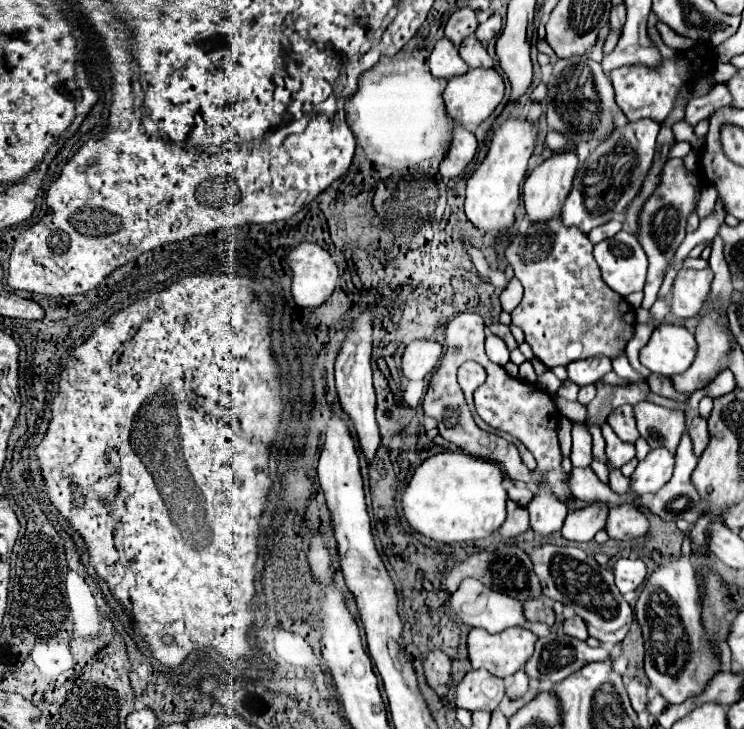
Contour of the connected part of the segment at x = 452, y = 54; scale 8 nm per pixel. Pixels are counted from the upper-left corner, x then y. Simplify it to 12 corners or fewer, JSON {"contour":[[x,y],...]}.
{"contour":[[444,37],[430,55],[434,77],[464,75],[468,65]]}

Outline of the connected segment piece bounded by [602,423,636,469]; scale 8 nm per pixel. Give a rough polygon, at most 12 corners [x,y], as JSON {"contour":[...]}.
{"contour":[[602,425],[606,457],[612,469],[636,455],[634,445],[620,441],[610,425]]}

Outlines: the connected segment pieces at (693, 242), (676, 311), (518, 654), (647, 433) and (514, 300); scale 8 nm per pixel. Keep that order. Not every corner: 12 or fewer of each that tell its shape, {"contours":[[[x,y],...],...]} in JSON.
{"contours":[[[720,201],[712,217],[704,219],[694,233],[686,235],[674,259],[684,261],[690,249],[704,241],[712,241],[726,213]],[[678,269],[670,313],[694,317],[702,309],[710,269]],[[526,627],[468,633],[472,669],[516,673],[534,651]],[[640,401],[634,417],[652,449],[676,451],[682,411]],[[512,279],[500,295],[506,313],[520,305],[522,285]]]}

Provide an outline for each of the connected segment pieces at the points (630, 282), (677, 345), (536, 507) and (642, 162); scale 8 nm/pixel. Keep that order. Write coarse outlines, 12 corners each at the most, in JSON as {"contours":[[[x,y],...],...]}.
{"contours":[[[622,229],[594,245],[604,283],[642,291],[648,257]],[[660,325],[640,351],[658,375],[684,373],[696,359],[694,335]],[[546,483],[526,509],[538,535],[560,531],[568,503]],[[630,121],[574,175],[564,225],[620,217],[650,171],[660,125]]]}

